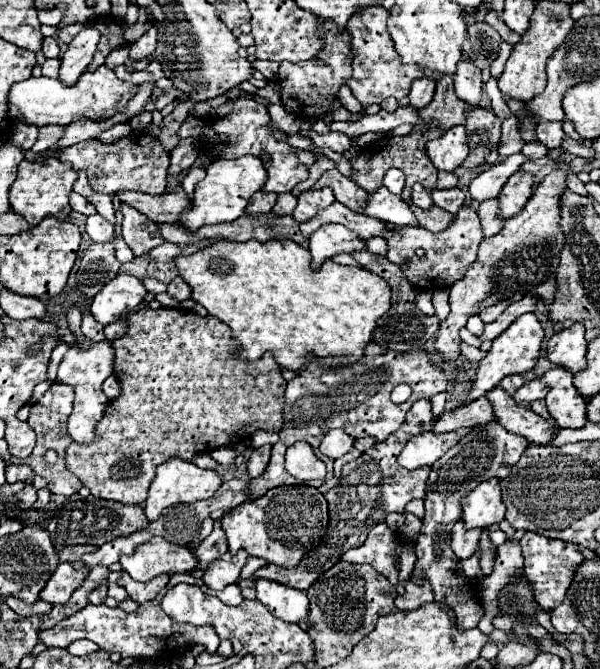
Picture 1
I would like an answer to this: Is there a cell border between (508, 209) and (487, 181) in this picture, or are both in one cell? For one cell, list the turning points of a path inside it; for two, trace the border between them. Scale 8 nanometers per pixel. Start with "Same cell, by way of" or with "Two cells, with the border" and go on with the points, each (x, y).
Two cells, with the border (498, 199), (508, 178), (520, 170)

